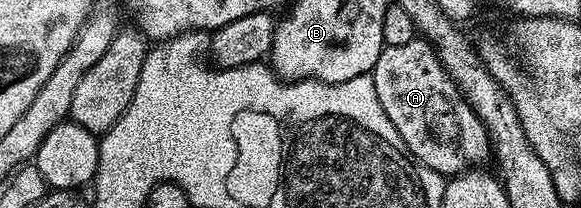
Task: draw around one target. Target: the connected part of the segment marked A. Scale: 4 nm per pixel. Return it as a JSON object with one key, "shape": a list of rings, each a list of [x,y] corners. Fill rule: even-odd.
{"shape":[[[417,37],[412,44],[383,45],[372,73],[380,108],[388,112],[388,120],[415,158],[443,176],[459,173],[458,162],[481,163],[482,149],[488,146],[486,129],[462,99],[458,85],[446,75],[429,42]]]}

